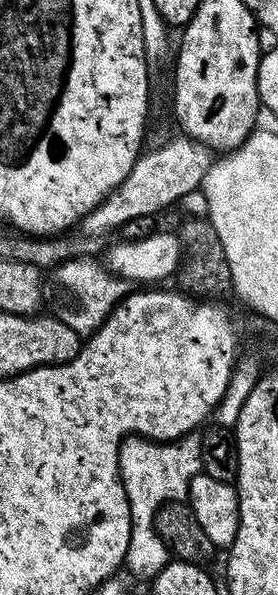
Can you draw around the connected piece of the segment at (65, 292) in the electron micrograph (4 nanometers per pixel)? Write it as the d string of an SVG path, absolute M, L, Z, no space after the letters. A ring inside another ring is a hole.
M77 259L68 261L55 270L56 276L56 305L58 316L66 327L70 327L82 339L96 333L103 327L108 317L116 310L117 305L128 296L129 282L122 281L108 272L101 264L91 265L91 260Z

